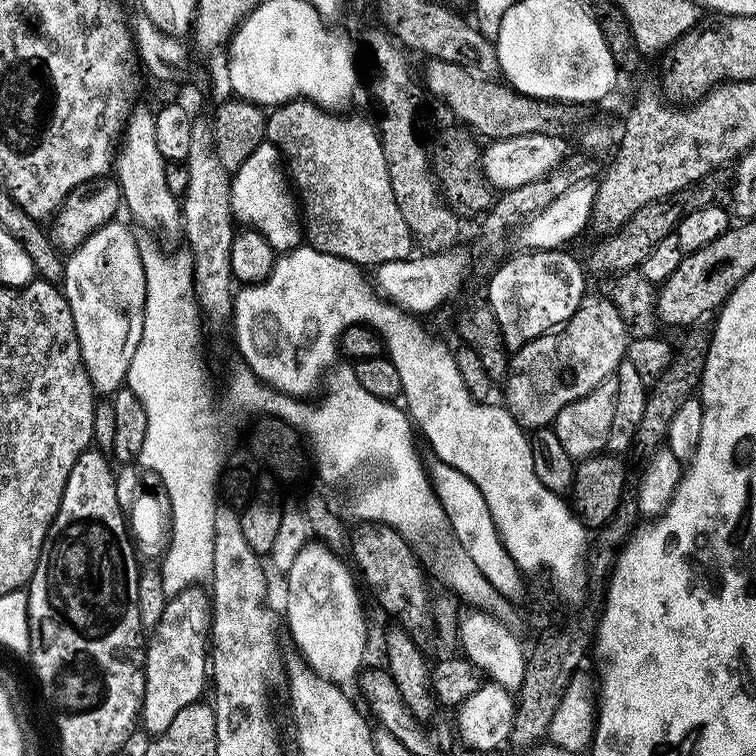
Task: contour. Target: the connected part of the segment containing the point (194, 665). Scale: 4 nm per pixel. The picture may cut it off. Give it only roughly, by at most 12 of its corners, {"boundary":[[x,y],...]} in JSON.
{"boundary":[[171,597],[142,656],[139,723],[161,736],[208,684],[212,598]]}

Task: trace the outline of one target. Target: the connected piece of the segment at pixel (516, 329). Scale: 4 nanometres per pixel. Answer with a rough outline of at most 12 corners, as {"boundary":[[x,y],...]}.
{"boundary":[[524,250],[488,280],[510,350],[568,321],[586,295],[568,250]]}

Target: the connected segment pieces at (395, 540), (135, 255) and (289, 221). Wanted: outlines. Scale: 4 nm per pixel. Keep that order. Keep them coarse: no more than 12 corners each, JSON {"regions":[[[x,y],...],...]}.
{"regions":[[[364,522],[350,540],[363,585],[428,645],[434,607],[413,545]],[[113,222],[64,261],[62,291],[97,394],[142,342],[138,240]],[[273,144],[231,177],[235,223],[277,253],[301,247],[302,212]]]}

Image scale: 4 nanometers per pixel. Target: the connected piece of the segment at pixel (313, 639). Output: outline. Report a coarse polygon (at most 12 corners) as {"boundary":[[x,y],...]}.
{"boundary":[[310,542],[288,632],[323,680],[355,685],[368,648],[357,577]]}

